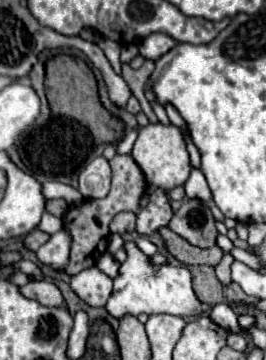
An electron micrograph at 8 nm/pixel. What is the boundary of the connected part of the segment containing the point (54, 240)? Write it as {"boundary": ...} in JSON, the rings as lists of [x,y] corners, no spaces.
{"boundary":[[[62,228],[44,246],[36,250],[36,258],[50,268],[64,268],[70,258],[70,244],[72,236],[66,228]]]}

